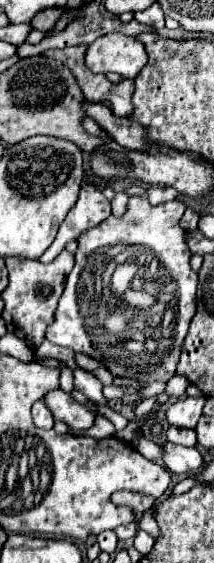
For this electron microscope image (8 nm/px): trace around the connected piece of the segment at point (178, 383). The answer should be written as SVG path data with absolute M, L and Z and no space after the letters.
M172 376L170 380L168 380L168 384L166 384L166 390L164 390L164 394L168 394L168 396L172 396L172 398L180 398L180 396L184 396L186 394L186 388L190 386L190 382L186 380L186 376Z

